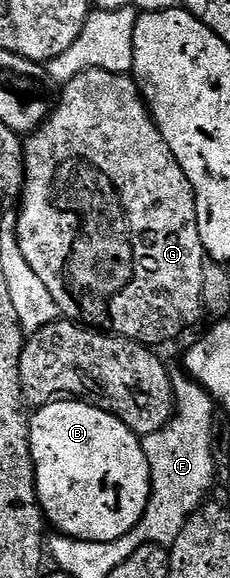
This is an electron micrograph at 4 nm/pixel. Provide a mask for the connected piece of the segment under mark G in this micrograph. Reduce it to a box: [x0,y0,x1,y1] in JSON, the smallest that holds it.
[17,69,206,347]

